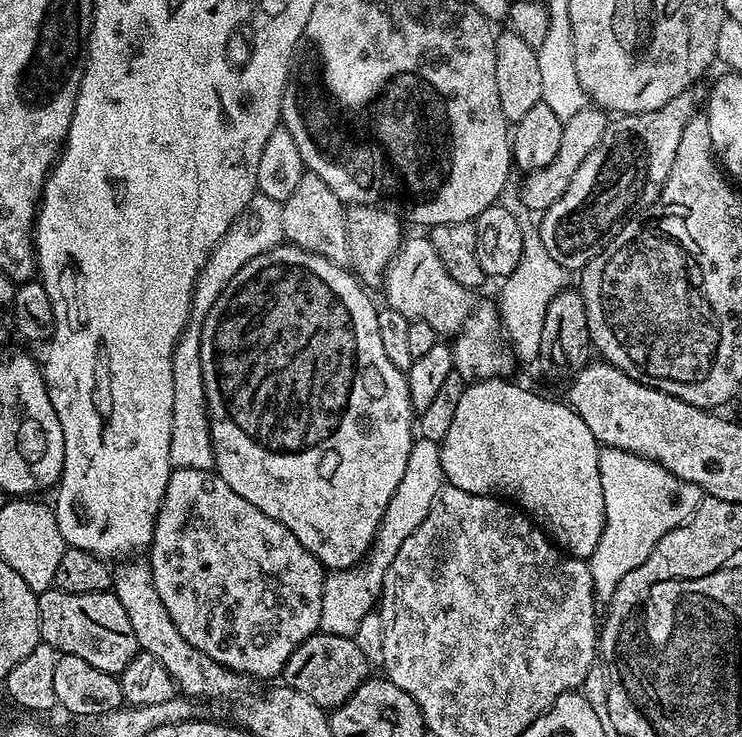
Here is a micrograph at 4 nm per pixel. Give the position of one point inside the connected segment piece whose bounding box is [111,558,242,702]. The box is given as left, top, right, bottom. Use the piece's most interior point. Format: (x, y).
(201, 678)

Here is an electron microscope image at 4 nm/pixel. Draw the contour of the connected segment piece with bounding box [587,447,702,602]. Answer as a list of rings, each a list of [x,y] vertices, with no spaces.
[[[601,447],[598,470],[602,478],[604,529],[594,554],[587,561],[596,581],[596,599],[602,602],[608,594],[618,590],[618,582],[622,582],[630,570],[650,558],[650,550],[658,546],[666,533],[692,517],[702,493],[697,484],[678,478],[655,460],[621,448]]]

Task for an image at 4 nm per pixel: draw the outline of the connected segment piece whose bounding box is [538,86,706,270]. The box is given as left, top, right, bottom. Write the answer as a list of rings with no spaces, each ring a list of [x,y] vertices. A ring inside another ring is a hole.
[[[693,86],[678,94],[678,98],[670,98],[666,106],[658,106],[658,110],[620,114],[609,123],[602,138],[598,138],[598,146],[574,170],[566,194],[539,217],[542,246],[546,246],[554,262],[566,270],[585,268],[590,258],[619,234],[629,218],[656,201],[670,174],[670,166],[674,166],[682,130],[686,130],[686,122],[697,115],[696,107],[699,104],[701,107],[705,100],[705,89]]]

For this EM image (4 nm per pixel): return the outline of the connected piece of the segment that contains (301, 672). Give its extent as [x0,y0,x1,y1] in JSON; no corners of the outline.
[282,631,370,710]

